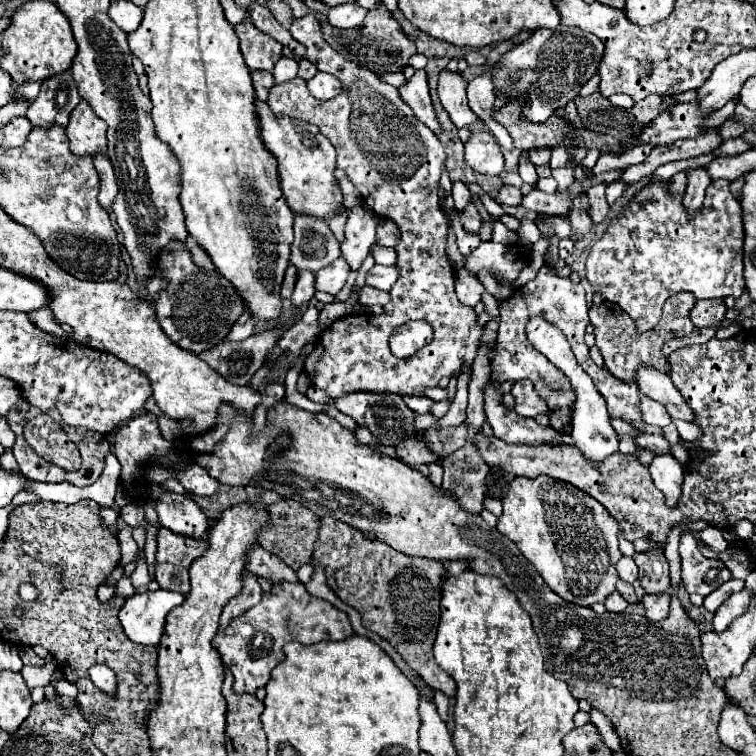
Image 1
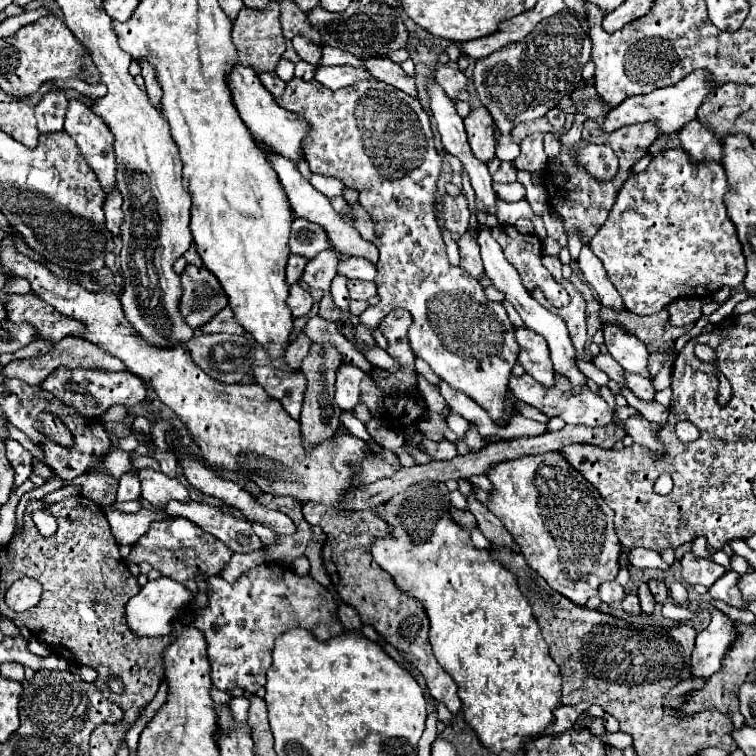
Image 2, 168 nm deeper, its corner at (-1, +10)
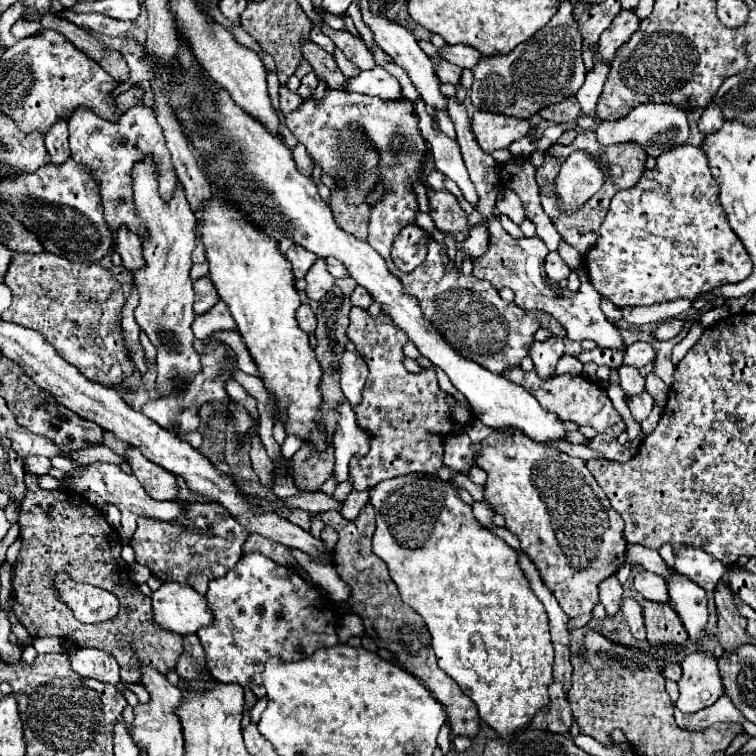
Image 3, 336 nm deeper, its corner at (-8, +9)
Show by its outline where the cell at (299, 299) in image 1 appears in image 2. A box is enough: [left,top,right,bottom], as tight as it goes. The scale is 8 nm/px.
[287,284,313,318]

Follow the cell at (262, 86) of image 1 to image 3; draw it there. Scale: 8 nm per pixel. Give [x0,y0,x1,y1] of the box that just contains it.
[280,85,302,115]

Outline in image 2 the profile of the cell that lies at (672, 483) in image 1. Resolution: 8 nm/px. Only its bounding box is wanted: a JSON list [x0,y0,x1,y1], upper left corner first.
[623,414,663,456]

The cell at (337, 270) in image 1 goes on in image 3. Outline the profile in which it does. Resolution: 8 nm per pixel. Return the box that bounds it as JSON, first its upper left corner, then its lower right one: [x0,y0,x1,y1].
[306,259,334,301]

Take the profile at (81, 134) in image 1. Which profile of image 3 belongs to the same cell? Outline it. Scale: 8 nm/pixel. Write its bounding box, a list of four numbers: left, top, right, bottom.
[68,107,178,235]

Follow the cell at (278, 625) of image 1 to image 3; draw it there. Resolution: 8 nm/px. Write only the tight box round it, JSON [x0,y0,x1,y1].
[198,553,338,697]

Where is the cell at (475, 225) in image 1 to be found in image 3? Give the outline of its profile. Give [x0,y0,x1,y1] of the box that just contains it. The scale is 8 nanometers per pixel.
[428,191,468,231]

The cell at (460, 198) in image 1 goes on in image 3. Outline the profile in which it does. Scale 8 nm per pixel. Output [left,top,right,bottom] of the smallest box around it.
[426,171,446,191]

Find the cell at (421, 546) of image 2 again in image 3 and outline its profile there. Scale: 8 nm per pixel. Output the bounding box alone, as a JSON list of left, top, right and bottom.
[370,473,554,735]

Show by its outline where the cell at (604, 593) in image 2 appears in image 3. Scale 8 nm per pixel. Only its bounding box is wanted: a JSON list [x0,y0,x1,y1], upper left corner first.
[598,577,622,615]

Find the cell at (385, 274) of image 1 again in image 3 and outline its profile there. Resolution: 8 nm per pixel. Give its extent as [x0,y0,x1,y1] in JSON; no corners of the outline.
[326,257,350,277]

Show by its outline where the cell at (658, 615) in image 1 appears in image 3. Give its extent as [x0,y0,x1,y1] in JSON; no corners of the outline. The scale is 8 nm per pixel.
[634,571,670,603]

